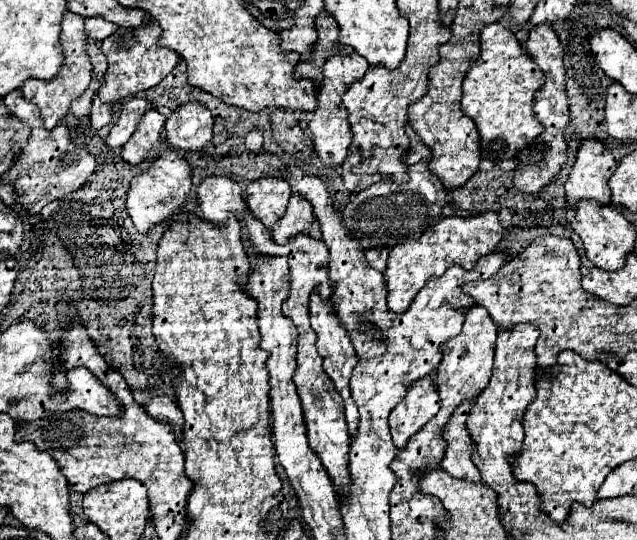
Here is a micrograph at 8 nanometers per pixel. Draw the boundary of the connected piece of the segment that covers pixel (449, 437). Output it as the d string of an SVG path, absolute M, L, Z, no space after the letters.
M473 401L461 403L445 427L447 451L445 451L441 467L455 479L481 481L481 475L479 475L475 463L471 461L475 445L473 445L473 439L467 431L467 425L465 425L467 415L469 415L469 407L473 407Z

